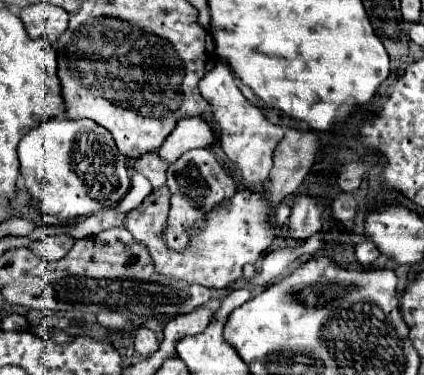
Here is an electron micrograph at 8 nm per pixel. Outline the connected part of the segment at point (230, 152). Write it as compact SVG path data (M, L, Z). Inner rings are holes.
M217 62L215 68L209 70L205 78L201 78L199 90L201 90L201 96L213 108L213 122L219 128L219 142L227 158L237 166L243 180L251 184L265 184L265 180L269 178L271 166L273 166L273 152L279 140L283 138L283 130L271 124L257 106L245 100L245 96L235 84L233 72L223 62Z

